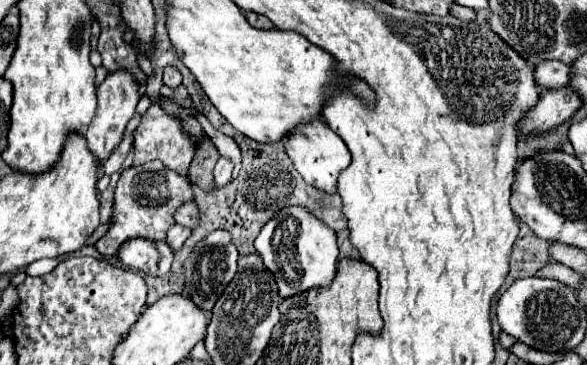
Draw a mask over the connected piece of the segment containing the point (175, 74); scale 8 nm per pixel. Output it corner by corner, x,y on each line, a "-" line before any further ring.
166,66
166,68
164,68
162,78
164,78
164,84
166,84
166,86
170,86
170,88
180,86
180,82
182,82
182,76
180,76
178,68
174,68
174,66

